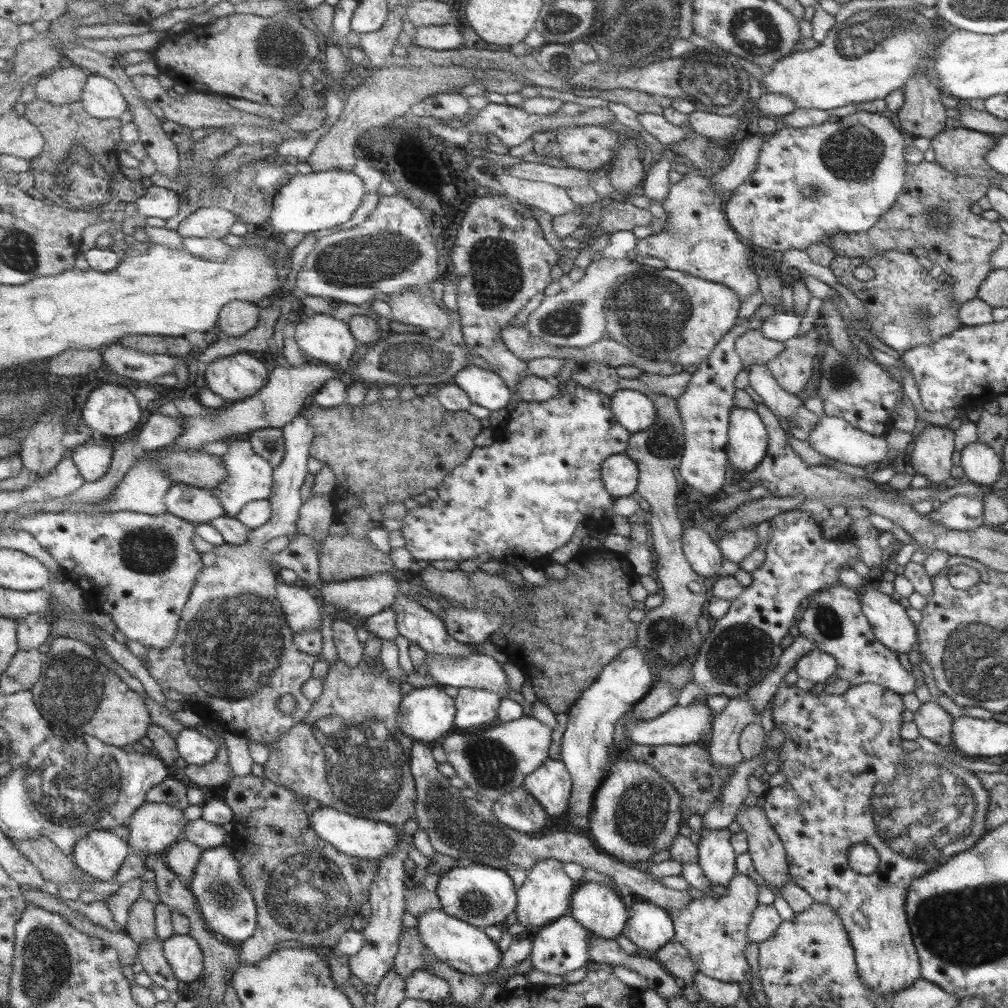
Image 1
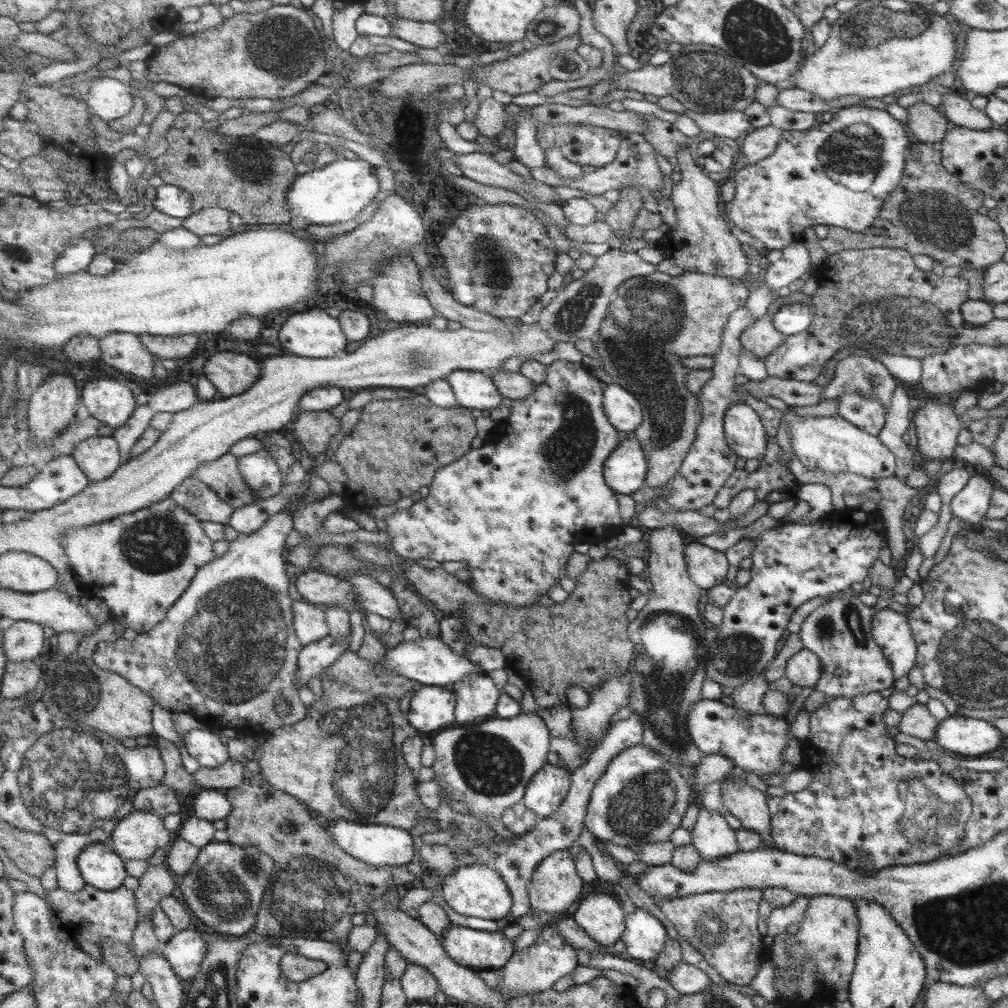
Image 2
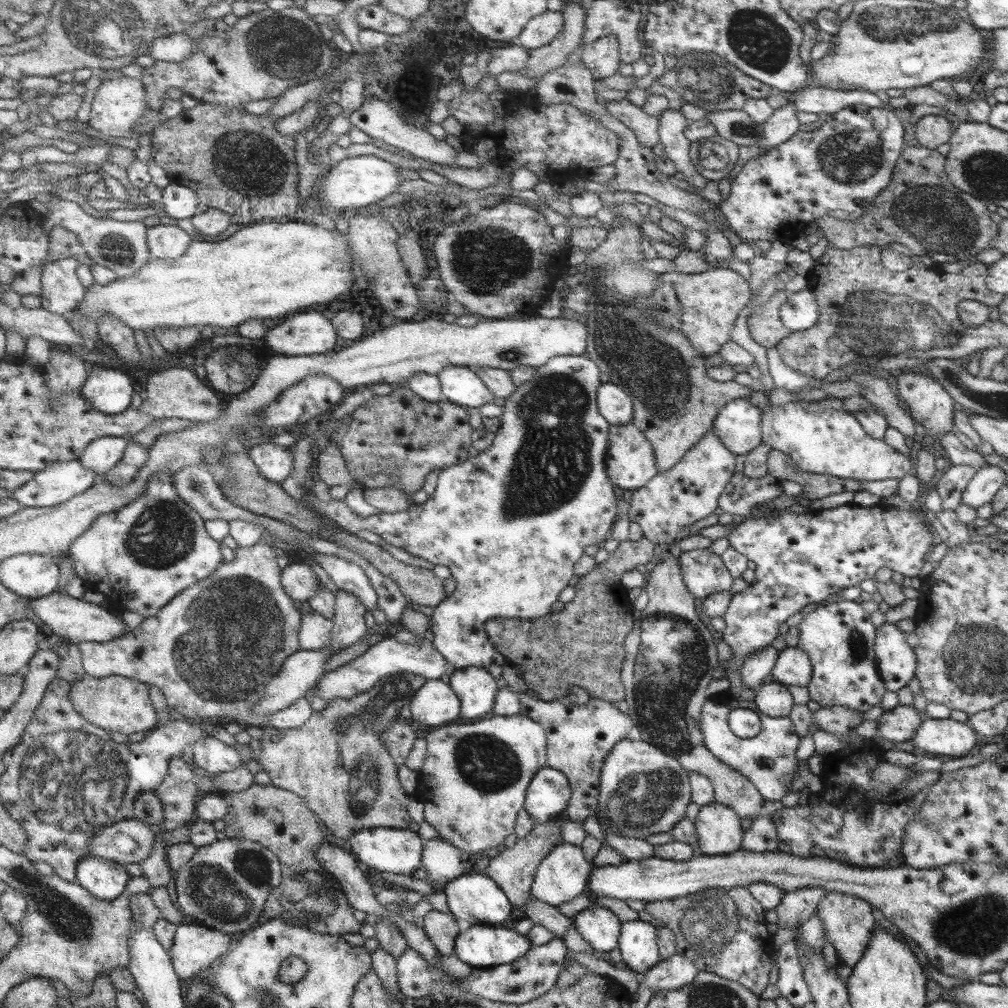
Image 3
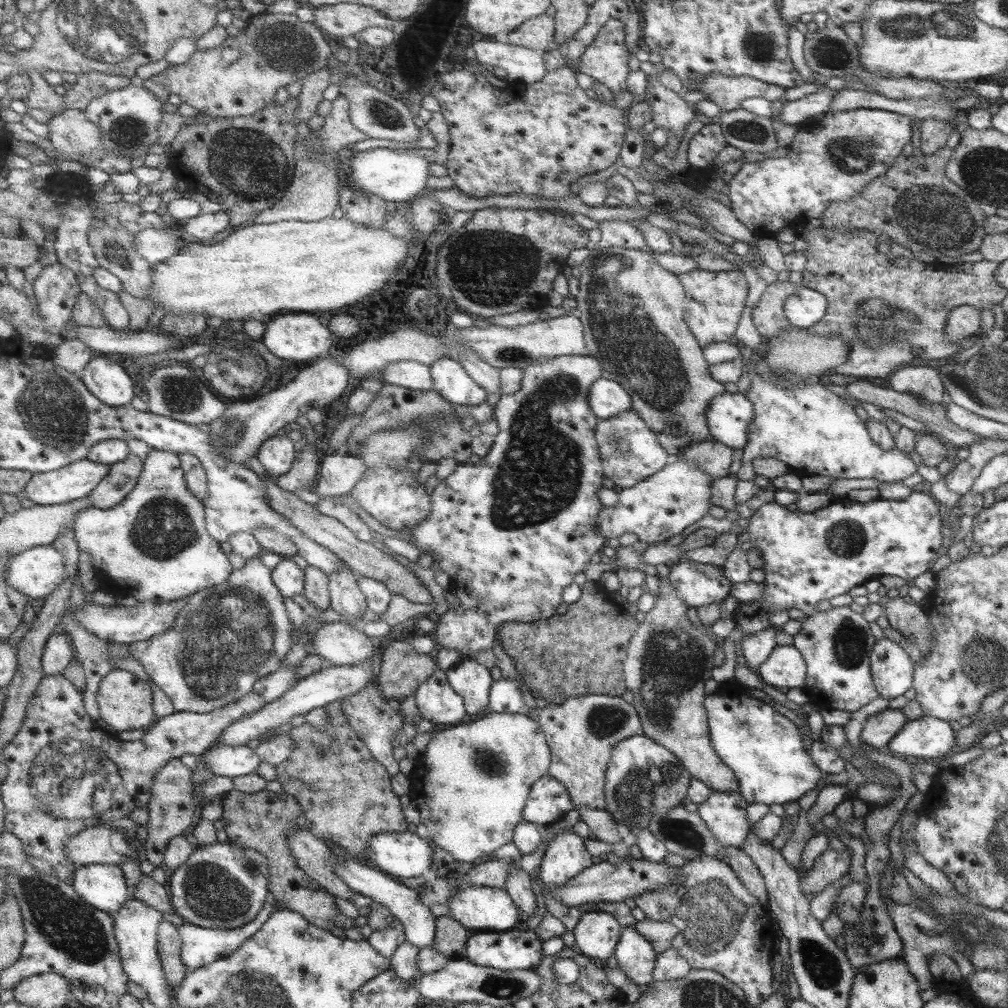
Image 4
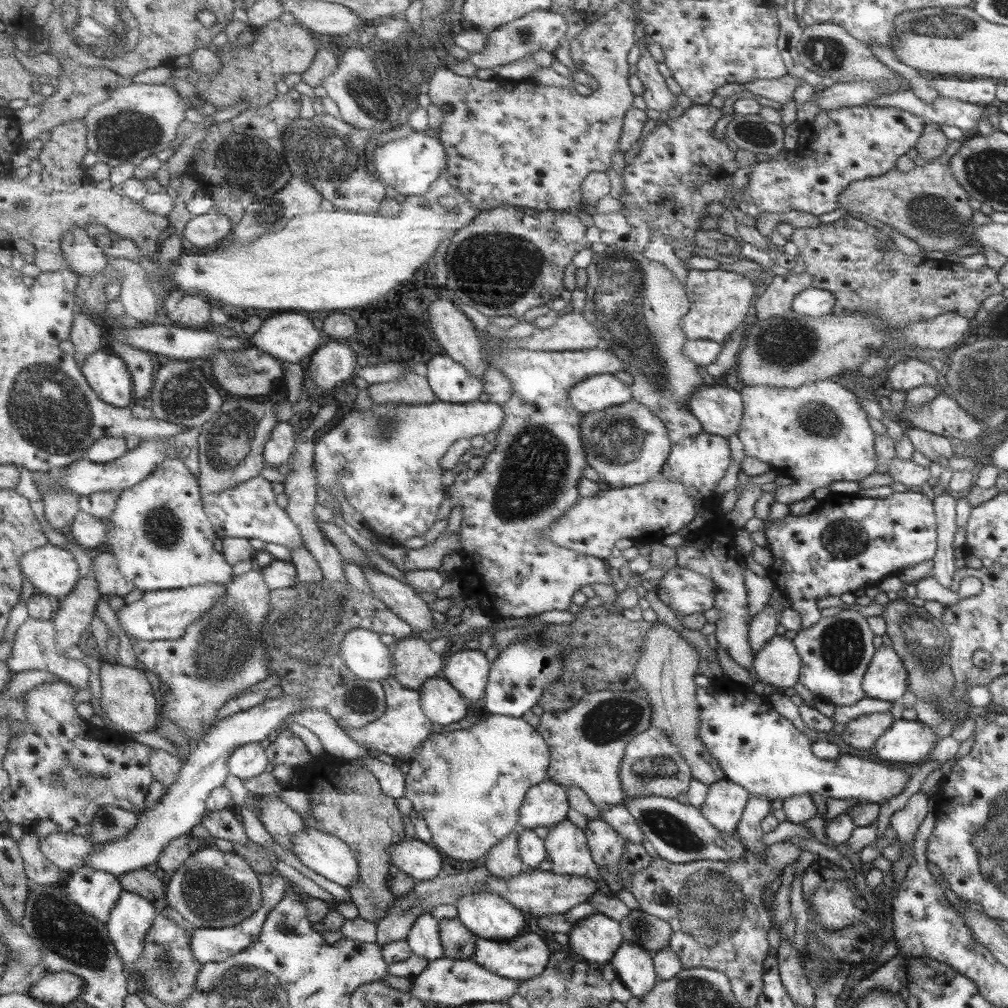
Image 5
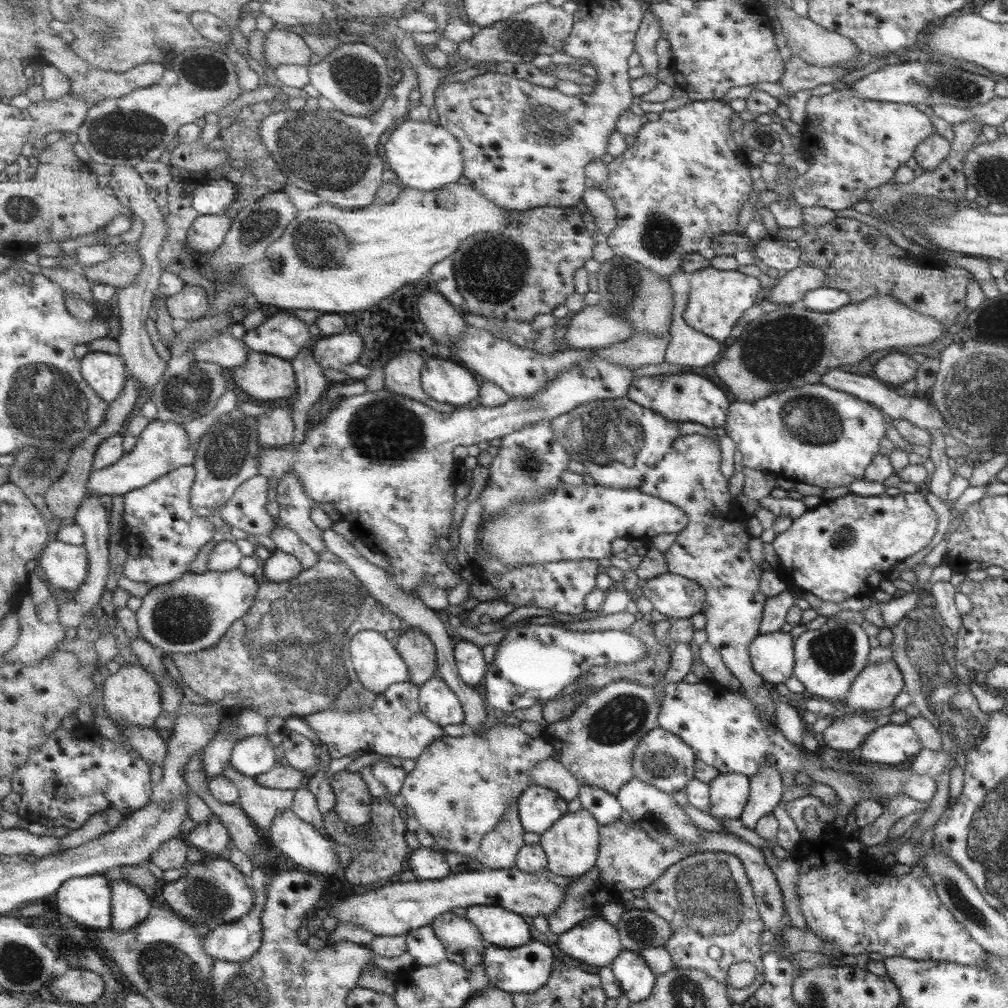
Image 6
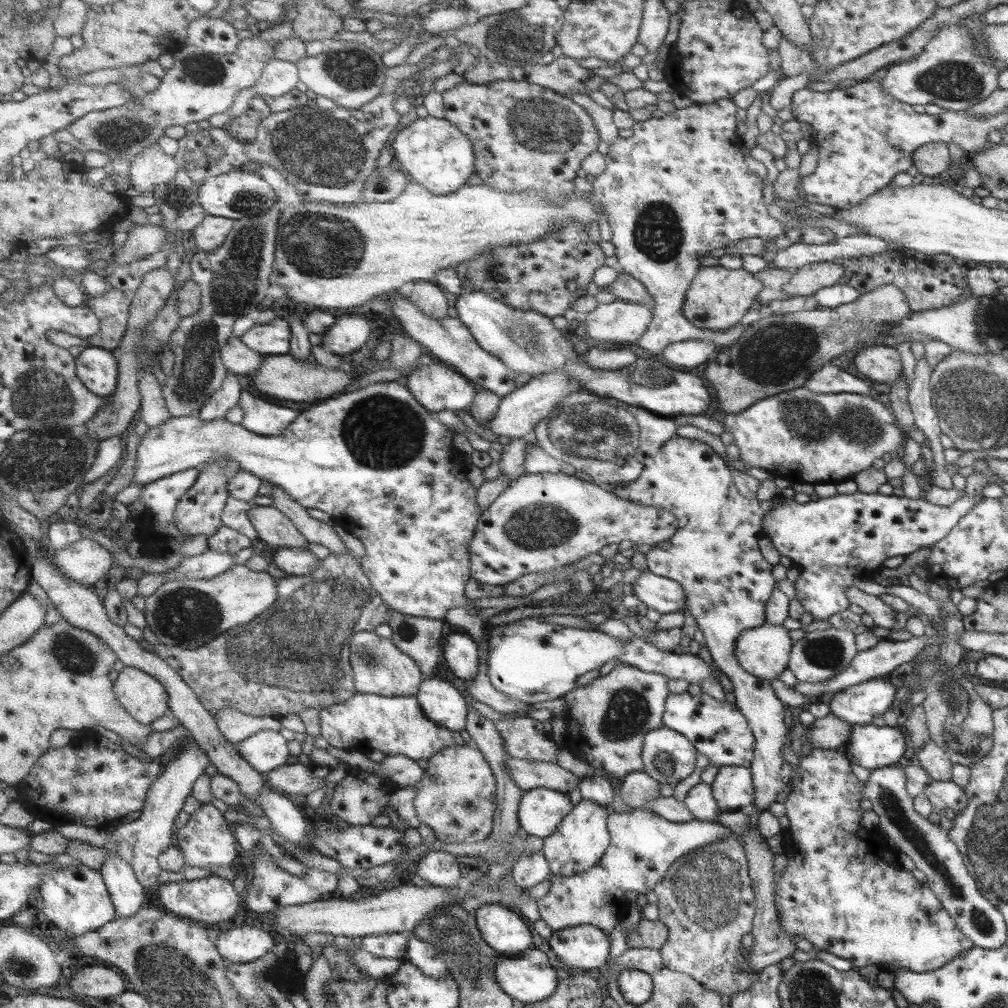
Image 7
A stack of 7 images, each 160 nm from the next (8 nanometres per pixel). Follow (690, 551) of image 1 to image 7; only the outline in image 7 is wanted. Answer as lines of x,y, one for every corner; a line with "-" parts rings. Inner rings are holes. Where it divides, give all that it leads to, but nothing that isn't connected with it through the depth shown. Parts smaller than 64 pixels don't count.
642,571
632,584
635,594
647,608
663,613
685,610
688,606
688,595
681,583
674,579
664,578
652,571

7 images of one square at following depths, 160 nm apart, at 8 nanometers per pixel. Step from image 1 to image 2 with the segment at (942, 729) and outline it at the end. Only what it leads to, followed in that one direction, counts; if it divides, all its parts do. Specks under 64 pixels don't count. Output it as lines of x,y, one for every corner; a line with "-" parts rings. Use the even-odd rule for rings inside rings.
915,703
904,712
901,712
900,722
897,727
902,734
914,736
918,740
933,745
938,725
939,723
934,720
926,705

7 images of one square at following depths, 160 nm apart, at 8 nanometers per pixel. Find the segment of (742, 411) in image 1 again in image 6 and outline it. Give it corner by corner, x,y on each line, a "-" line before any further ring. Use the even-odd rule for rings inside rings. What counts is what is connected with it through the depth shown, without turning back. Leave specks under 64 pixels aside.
691,369
684,370
684,374
644,376
639,380
635,379
630,384
626,397
676,423
694,422
715,429
724,426
729,416
730,404
724,392
718,386
714,386
710,380
698,374
692,374

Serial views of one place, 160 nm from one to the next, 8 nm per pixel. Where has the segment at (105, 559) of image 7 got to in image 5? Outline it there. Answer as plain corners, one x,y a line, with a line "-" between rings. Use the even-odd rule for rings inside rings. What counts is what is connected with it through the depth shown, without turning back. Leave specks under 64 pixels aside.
51,543
26,554
23,559
23,569
37,592
50,595
57,601
70,596
83,578
82,568
80,568
76,556
69,549
60,548

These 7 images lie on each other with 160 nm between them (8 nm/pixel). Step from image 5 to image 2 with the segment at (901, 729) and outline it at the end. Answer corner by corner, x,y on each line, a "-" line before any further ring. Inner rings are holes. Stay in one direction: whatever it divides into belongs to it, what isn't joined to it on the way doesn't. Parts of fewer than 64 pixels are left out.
951,715
936,730
933,746
942,750
978,757
995,750
1002,742
1002,733
983,719

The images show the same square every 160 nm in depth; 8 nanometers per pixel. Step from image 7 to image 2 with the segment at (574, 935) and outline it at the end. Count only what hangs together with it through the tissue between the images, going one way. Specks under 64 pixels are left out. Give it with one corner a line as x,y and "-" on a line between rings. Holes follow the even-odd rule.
604,894
588,895
578,906
573,918
594,942
610,949
623,936
624,910

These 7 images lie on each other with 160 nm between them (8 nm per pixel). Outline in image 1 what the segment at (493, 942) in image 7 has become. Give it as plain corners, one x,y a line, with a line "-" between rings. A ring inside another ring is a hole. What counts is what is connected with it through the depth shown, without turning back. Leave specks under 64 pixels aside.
480,864
453,869
440,882
438,892
446,913
479,927
506,922
519,906
519,889
509,872

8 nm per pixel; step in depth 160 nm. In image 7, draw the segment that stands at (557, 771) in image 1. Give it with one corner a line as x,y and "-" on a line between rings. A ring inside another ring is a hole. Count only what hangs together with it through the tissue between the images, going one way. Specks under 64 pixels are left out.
535,788
525,792
519,812
524,831
532,836
548,839
574,812
574,802
565,792
551,788

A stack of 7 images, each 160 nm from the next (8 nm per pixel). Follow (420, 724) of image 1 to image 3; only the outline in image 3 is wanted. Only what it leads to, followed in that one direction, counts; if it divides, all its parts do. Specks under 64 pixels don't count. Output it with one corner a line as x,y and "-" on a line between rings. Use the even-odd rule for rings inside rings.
430,679
417,692
412,706
412,718
430,726
444,726
460,722
463,702
451,683

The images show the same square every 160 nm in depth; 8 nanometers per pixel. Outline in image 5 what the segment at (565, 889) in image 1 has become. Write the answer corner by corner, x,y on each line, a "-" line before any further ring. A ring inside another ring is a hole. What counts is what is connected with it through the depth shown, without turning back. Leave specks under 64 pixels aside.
564,821
554,827
545,840
555,874
594,879
600,882
602,895
613,897
614,894
601,876
600,868
596,866
597,862
592,862
592,851
584,830
580,830
574,822

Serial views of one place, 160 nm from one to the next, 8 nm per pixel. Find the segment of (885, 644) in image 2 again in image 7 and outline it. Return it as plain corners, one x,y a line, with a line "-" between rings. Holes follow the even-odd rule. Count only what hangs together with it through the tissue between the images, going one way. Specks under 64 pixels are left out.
888,679
866,680
841,690
827,699
832,714
852,725
867,725
890,710
895,702
896,688

